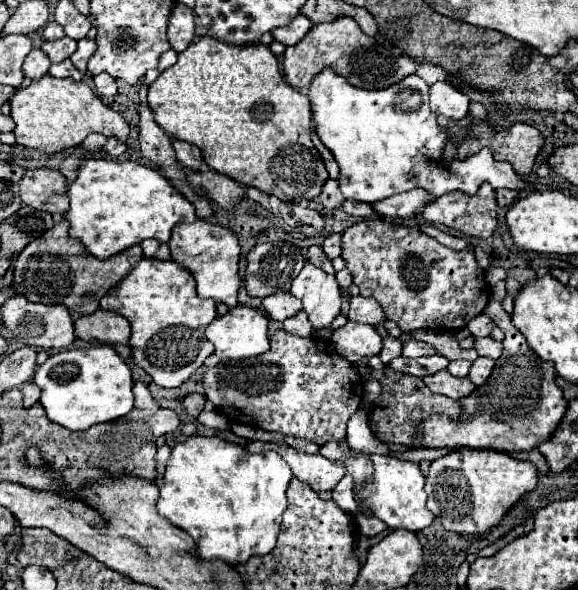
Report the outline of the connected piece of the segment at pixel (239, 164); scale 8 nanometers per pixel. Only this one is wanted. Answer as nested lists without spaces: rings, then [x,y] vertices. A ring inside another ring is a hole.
[[[210,36],[198,38],[178,54],[174,66],[160,72],[148,86],[148,106],[158,126],[172,138],[196,144],[212,170],[232,176],[244,186],[254,186],[264,192],[276,190],[276,198],[282,202],[314,200],[328,180],[324,162],[310,140],[310,100],[284,80],[278,58],[264,44],[226,46]]]

